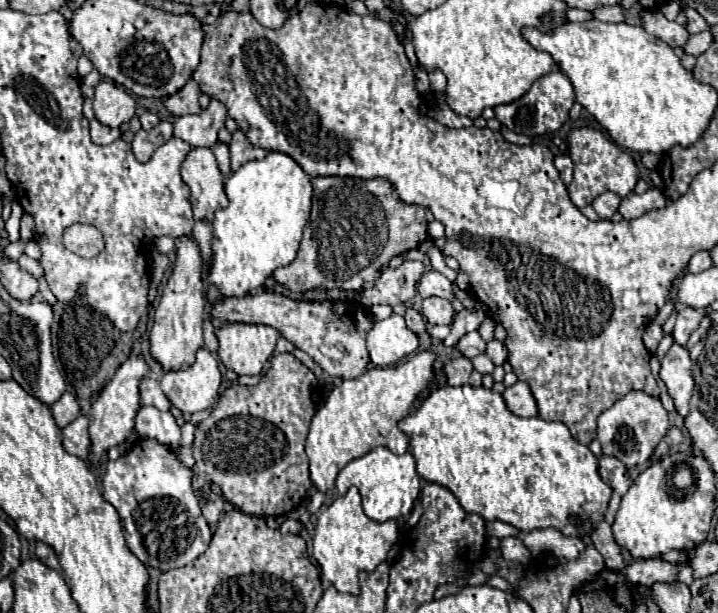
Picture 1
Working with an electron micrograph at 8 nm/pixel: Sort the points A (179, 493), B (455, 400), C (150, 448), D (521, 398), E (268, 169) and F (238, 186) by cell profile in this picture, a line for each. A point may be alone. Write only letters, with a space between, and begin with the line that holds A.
A C
B
D
E F

